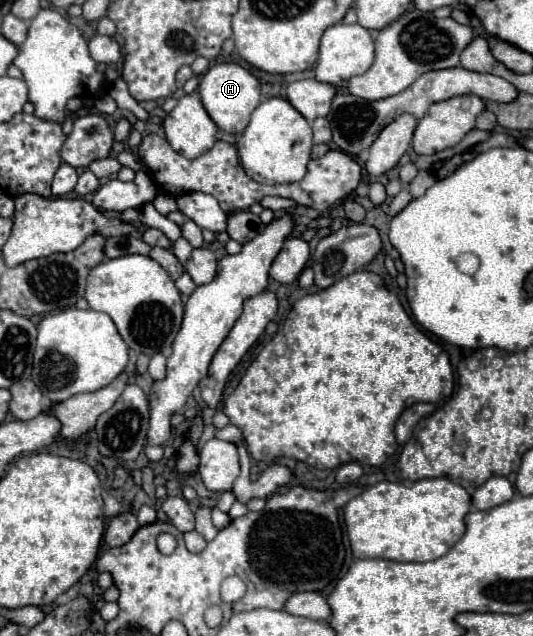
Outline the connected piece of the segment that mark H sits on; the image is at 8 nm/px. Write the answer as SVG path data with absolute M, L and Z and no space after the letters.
M222 62L222 64L214 64L212 68L208 68L200 78L198 92L214 124L224 132L234 132L234 134L242 132L248 126L250 114L260 102L258 78L252 76L248 70L244 70L240 64L232 64L232 62Z

